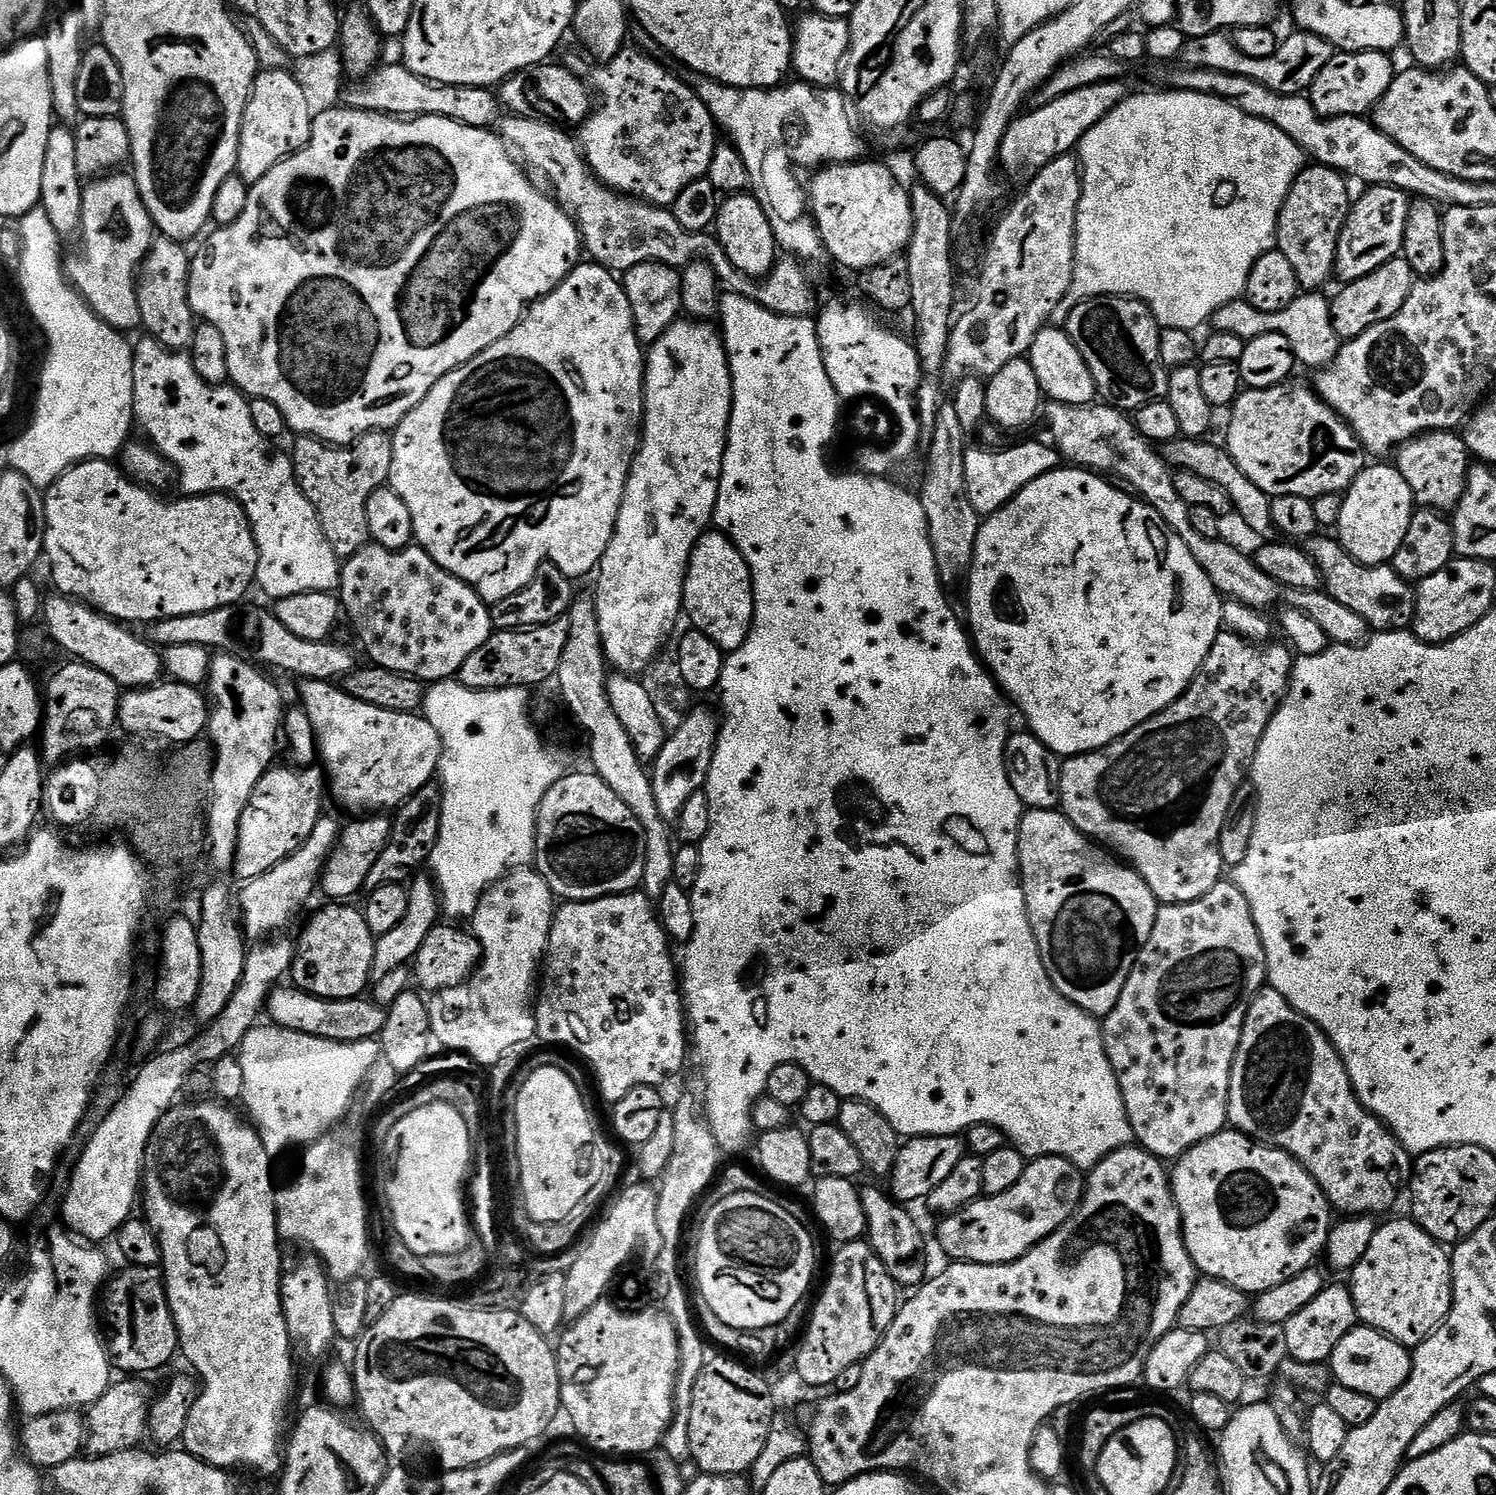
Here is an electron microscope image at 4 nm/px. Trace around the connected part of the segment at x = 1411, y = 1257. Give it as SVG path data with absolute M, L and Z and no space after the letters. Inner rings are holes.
M1411 1218L1381 1223L1370 1247L1362 1254L1362 1262L1351 1269L1352 1297L1356 1300L1356 1315L1361 1325L1385 1332L1392 1340L1405 1346L1421 1344L1432 1335L1452 1307L1452 1261L1445 1245L1439 1244L1424 1228L1419 1228Z

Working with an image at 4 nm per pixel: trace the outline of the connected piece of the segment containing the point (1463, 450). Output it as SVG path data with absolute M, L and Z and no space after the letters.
M1455 431L1423 432L1413 440L1401 444L1394 453L1394 467L1406 478L1415 503L1422 508L1433 508L1436 512L1451 513L1460 504L1468 489L1470 453L1468 441Z

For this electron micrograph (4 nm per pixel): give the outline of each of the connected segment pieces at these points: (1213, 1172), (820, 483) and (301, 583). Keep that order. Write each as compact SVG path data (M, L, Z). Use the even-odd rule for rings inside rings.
M1225 1130L1219 1132L1217 1136L1206 1138L1198 1146L1194 1146L1189 1152L1182 1154L1180 1159L1171 1165L1170 1179L1172 1193L1180 1211L1180 1226L1184 1230L1184 1245L1190 1258L1196 1263L1197 1273L1226 1282L1243 1292L1259 1294L1274 1286L1282 1286L1282 1282L1290 1282L1290 1278L1302 1274L1302 1270L1313 1267L1319 1261L1316 1259L1319 1256L1321 1259L1322 1253L1327 1249L1328 1233L1334 1223L1333 1209L1329 1208L1324 1191L1317 1186L1311 1174L1293 1156L1282 1150L1270 1148L1266 1144L1257 1144L1249 1136L1243 1136L1241 1132Z
M729 291L719 304L718 324L722 329L724 348L728 351L728 365L732 375L732 417L728 427L726 450L722 458L722 474L712 524L731 538L742 558L748 563L748 568L752 572L754 618L744 645L738 650L727 653L722 678L718 685L724 716L722 712L720 736L716 739L714 762L706 785L712 821L706 838L698 845L700 873L698 882L690 890L696 925L692 939L687 941L685 947L688 949L684 952L684 964L682 960L682 999L686 1005L687 1019L690 1021L690 1040L694 1045L694 1056L696 1052L697 1058L700 1059L700 1072L704 1075L702 1104L706 1109L708 1125L714 1130L714 1138L725 1153L742 1151L747 1146L748 1139L751 1136L753 1139L754 1136L752 1105L765 1095L766 1082L770 1082L771 1072L783 1064L797 1064L802 1066L802 1070L806 1070L806 1074L810 1074L813 1082L830 1086L830 1090L834 1090L841 1098L873 1104L901 1137L955 1136L966 1133L976 1124L989 1124L1001 1128L1007 1143L1017 1148L1029 1161L1037 1160L1040 1156L1061 1156L1069 1160L1075 1168L1090 1170L1114 1150L1129 1147L1133 1143L1132 1127L1128 1121L1126 1106L1120 1102L1118 1078L1110 1066L1110 1058L1104 1054L1104 1029L1101 1021L1074 1002L1070 1002L1056 989L1054 982L1050 982L1050 974L1046 974L1046 966L1042 962L1042 954L1038 950L1038 942L1030 926L1024 885L1020 883L1018 834L1026 809L1018 794L1014 792L1014 786L1010 786L1004 761L1006 742L1010 735L1009 705L1006 703L1004 693L1000 691L999 684L984 667L970 639L969 629L962 623L961 617L960 620L956 617L956 612L948 601L949 593L940 582L934 558L934 546L930 546L926 510L922 510L922 502L915 491L907 492L906 489L884 480L888 478L881 478L876 474L839 476L838 473L828 469L828 464L824 461L824 451L827 450L828 443L836 432L842 401L834 390L834 382L830 382L830 374L826 374L826 362L816 333L816 321L812 316L784 316L780 312L771 312L769 308L763 308L759 302L741 296L739 292Z
M144 334L132 352L132 412L149 436L151 447L159 452L180 475L188 496L227 494L243 504L252 523L252 537L258 546L255 583L272 602L307 592L335 593L340 586L342 561L334 554L314 506L300 489L291 455L275 452L265 436L258 434L250 418L250 400L239 388L228 384L207 384L192 365L187 351L163 348Z

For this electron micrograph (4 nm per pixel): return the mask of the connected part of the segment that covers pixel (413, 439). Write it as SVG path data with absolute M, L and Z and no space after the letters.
M581 262L577 264L576 267L572 269L572 273L569 274L549 296L543 296L543 298L536 301L536 303L524 313L524 319L514 326L514 330L510 330L510 334L498 338L498 342L494 342L494 346L482 350L482 354L478 354L470 362L458 366L453 372L442 377L436 385L432 387L430 394L426 394L426 398L422 398L422 402L418 402L418 406L414 406L414 410L410 410L406 414L406 418L402 418L402 422L397 424L394 431L391 433L392 445L394 446L394 462L390 462L388 484L396 491L398 498L402 498L402 502L406 502L406 506L410 506L410 514L412 515L414 530L416 531L414 537L415 543L419 545L419 547L427 550L430 554L430 558L434 558L434 562L438 562L438 566L442 566L447 572L454 574L462 582L466 582L470 585L471 588L484 599L485 604L489 606L502 602L502 598L508 597L509 594L518 594L518 590L522 590L522 586L526 586L534 578L534 574L540 569L540 565L548 561L555 564L557 568L562 569L569 578L584 576L587 572L595 573L597 569L599 569L600 559L604 557L606 550L610 546L610 538L616 529L618 514L622 506L622 498L624 497L624 491L628 485L628 475L632 473L632 463L636 457L637 450L640 448L640 441L644 434L645 367L646 352L641 345L640 339L636 337L636 323L634 322L632 307L630 306L630 298L626 294L623 283L618 279L617 273L611 272L609 268L603 268L602 265L595 262Z

